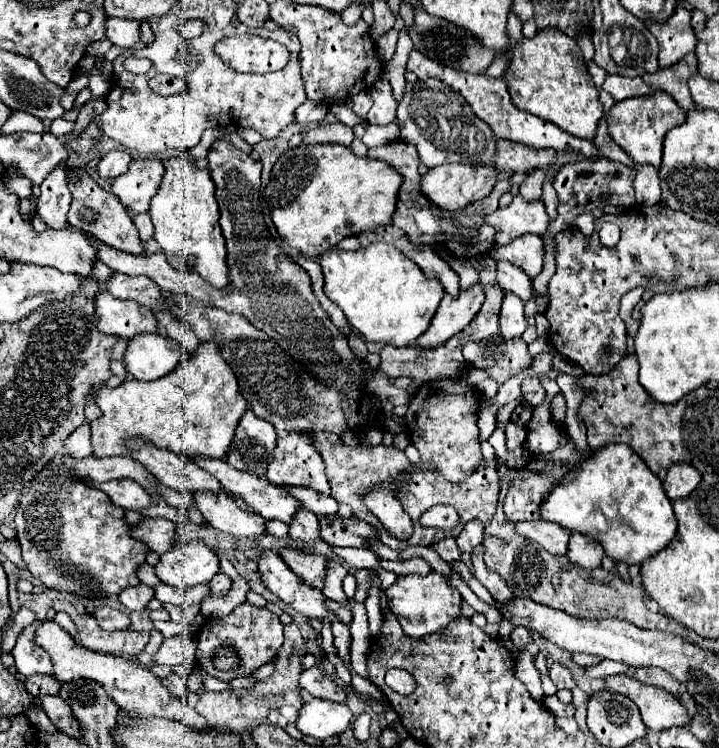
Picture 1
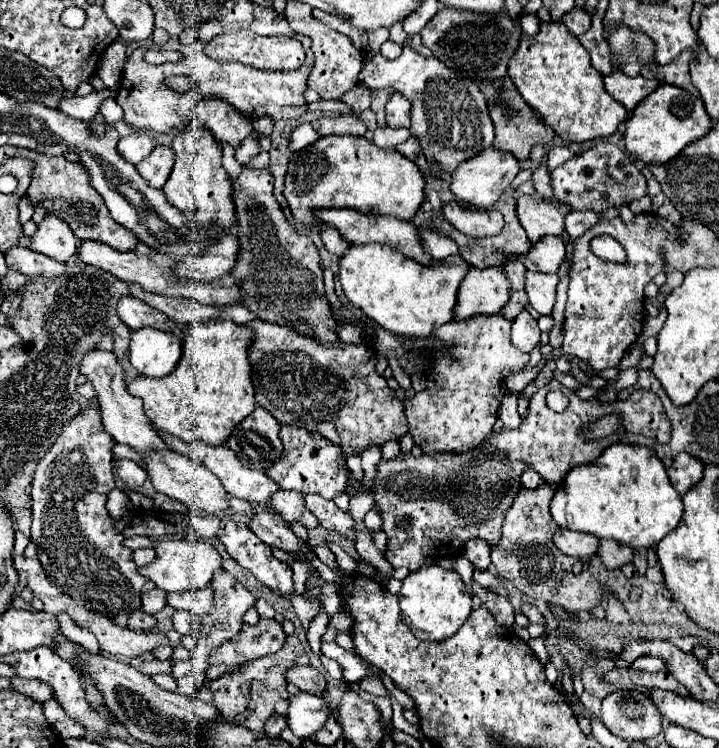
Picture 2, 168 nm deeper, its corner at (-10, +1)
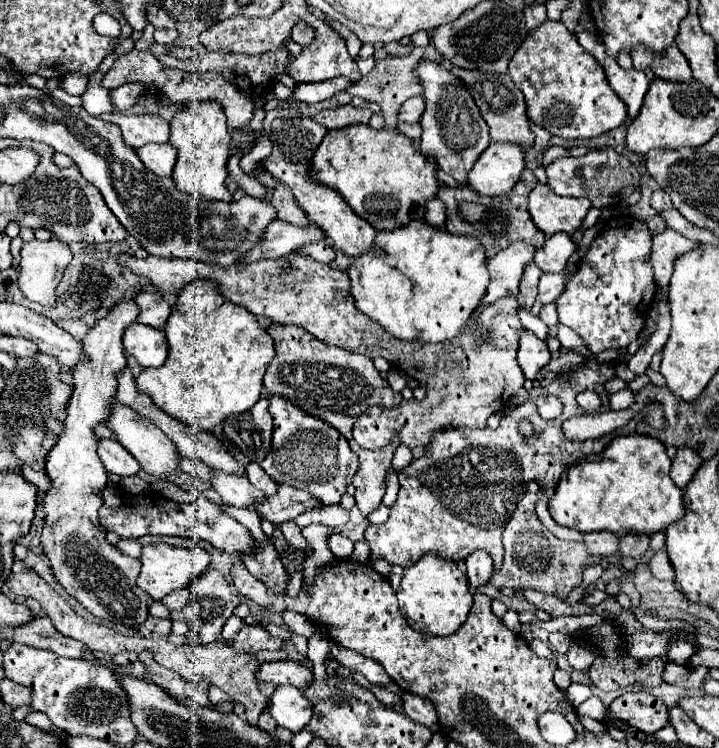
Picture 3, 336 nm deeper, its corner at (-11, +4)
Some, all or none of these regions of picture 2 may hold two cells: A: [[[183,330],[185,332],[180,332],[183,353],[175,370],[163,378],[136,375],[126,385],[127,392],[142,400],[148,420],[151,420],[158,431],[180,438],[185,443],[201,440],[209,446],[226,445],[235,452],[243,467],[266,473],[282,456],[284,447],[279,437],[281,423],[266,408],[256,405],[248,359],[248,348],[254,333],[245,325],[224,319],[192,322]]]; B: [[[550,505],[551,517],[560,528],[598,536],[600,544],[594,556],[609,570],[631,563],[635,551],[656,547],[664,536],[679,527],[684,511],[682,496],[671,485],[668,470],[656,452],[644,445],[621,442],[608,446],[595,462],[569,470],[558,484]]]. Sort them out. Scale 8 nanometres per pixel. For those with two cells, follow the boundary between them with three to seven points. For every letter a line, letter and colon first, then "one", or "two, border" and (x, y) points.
A: two, border (256, 405), (230, 433), (226, 444)
B: two, border (600, 539), (614, 539), (634, 551)

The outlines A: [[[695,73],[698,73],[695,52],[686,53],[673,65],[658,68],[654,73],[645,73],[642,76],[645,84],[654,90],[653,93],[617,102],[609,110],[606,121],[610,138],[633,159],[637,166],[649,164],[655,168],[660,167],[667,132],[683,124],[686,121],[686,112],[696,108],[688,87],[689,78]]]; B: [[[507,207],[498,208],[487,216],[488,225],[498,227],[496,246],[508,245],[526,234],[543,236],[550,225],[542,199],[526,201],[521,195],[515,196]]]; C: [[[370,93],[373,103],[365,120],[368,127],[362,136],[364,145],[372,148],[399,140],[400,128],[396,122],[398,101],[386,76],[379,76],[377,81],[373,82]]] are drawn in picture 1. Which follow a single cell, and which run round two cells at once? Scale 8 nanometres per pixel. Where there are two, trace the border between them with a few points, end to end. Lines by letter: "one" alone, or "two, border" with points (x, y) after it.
A: two, border (654, 91), (663, 90), (686, 111)
B: one
C: two, border (395, 122), (384, 125), (368, 125)

